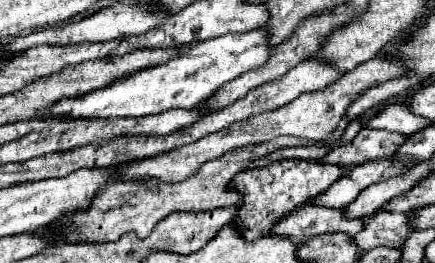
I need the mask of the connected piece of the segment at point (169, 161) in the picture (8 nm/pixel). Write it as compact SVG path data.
M374 57L370 61L360 63L350 73L344 73L338 81L334 81L326 89L302 93L292 103L284 105L282 109L276 109L276 111L270 111L270 113L262 113L258 117L250 117L250 121L240 121L238 125L230 125L230 127L226 127L226 129L222 129L218 133L212 133L210 137L202 137L202 141L196 141L194 145L184 145L184 147L172 149L172 151L158 153L154 157L130 163L130 165L122 165L116 171L118 171L122 181L158 179L158 181L166 181L166 183L178 183L178 181L184 181L184 179L192 177L194 173L198 173L198 169L206 161L222 157L230 149L238 149L238 147L246 147L246 145L258 145L258 143L270 141L270 139L274 139L278 135L294 135L294 137L302 137L302 139L320 141L320 139L324 139L326 135L330 135L336 129L336 125L344 117L348 105L364 89L374 87L374 85L384 83L384 81L390 81L390 79L396 79L396 77L402 77L404 73L406 71L396 61Z

